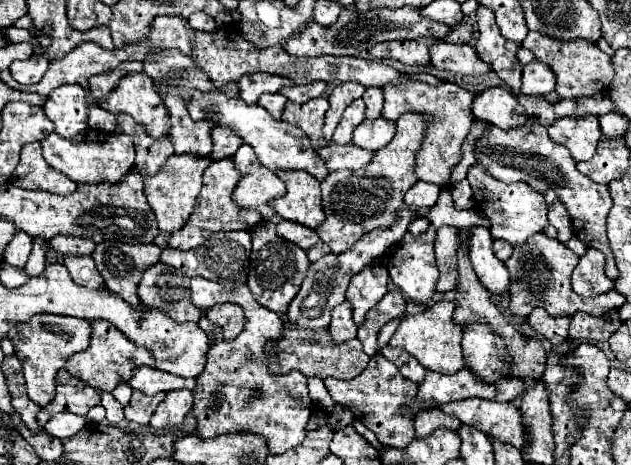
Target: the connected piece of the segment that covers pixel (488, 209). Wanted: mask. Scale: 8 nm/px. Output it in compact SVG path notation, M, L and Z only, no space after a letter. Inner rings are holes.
M474 165L468 171L468 183L474 191L474 197L472 197L474 209L492 219L490 233L494 239L504 239L512 247L516 247L516 245L522 245L534 233L540 233L542 227L548 223L544 195L536 193L530 185L524 185L524 183L508 185L508 183L496 181L482 165Z

